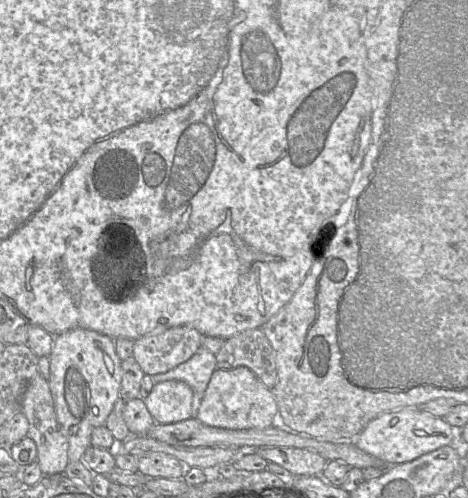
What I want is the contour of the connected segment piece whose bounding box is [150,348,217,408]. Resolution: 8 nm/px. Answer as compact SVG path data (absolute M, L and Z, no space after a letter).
M200 348L190 359L161 374L150 375L153 384L179 380L187 383L195 394L195 408L199 404L213 372L217 369L216 356L207 349Z

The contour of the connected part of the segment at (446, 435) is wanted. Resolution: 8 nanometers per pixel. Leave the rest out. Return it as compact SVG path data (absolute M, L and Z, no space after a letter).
M403 408L399 412L384 413L370 421L356 437L355 445L380 459L386 466L393 466L411 462L440 447L450 445L452 440L452 427L444 418L417 408Z

